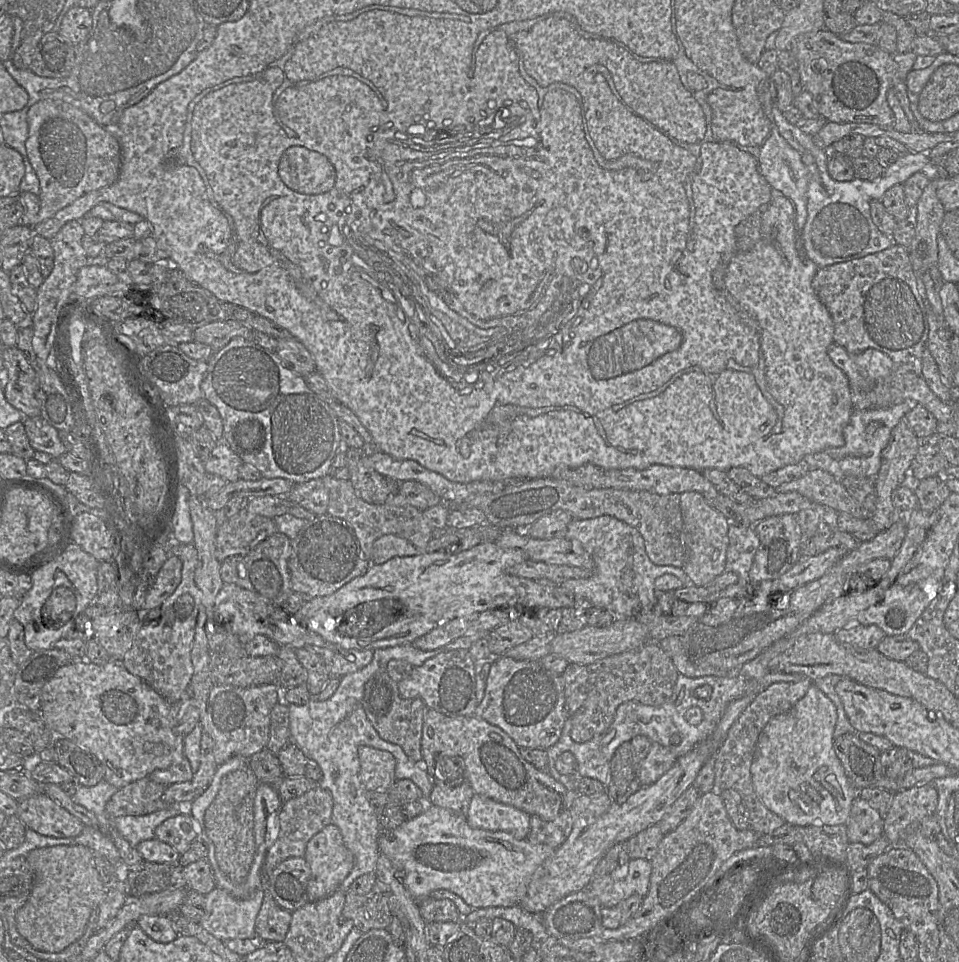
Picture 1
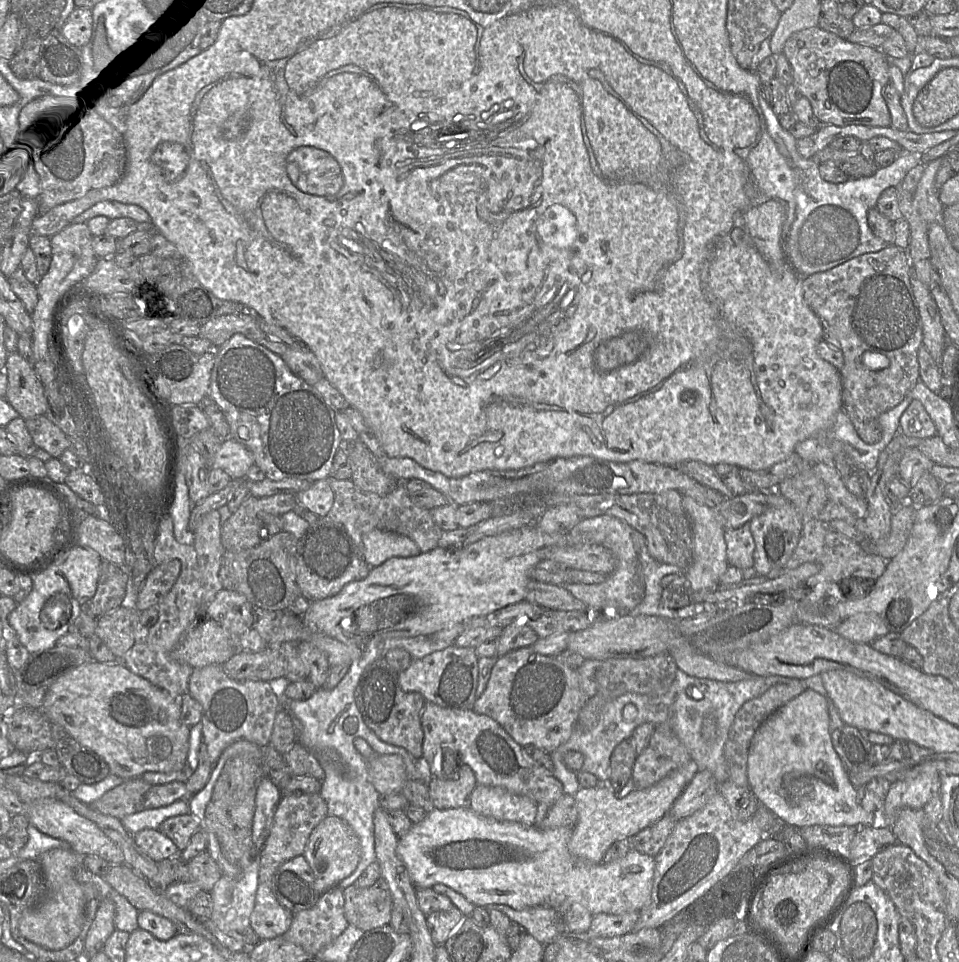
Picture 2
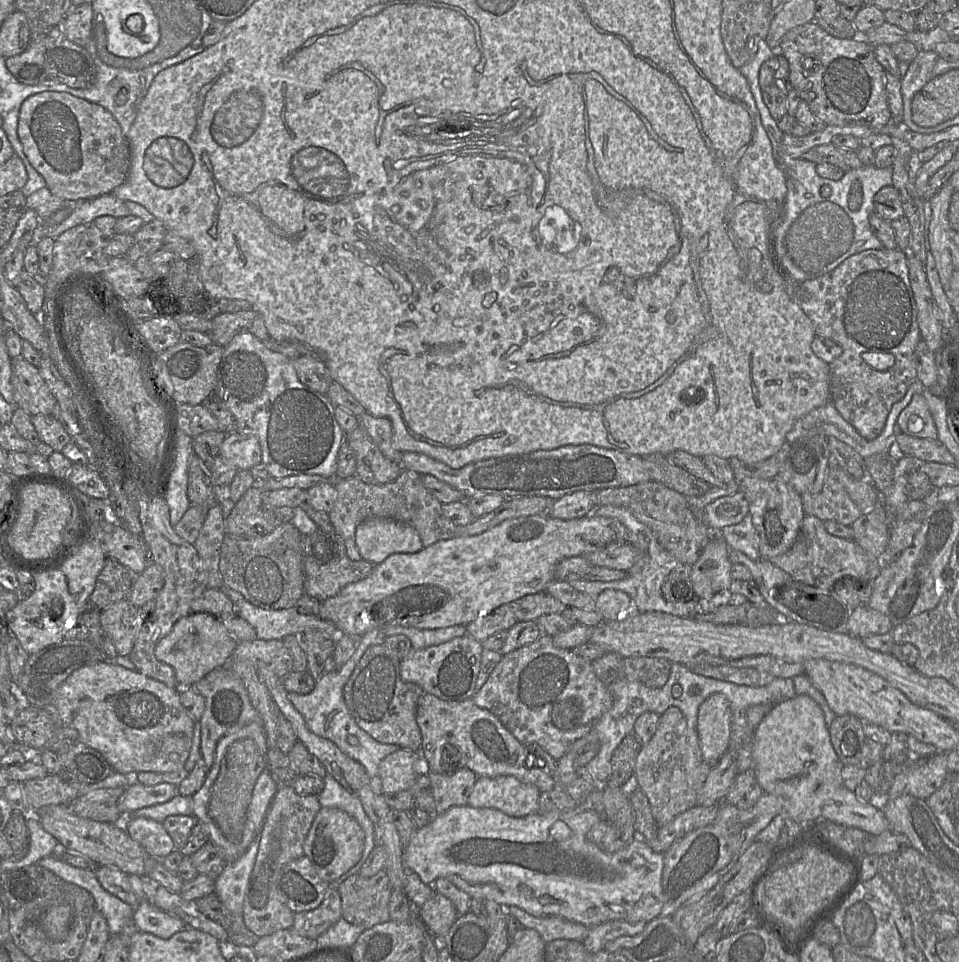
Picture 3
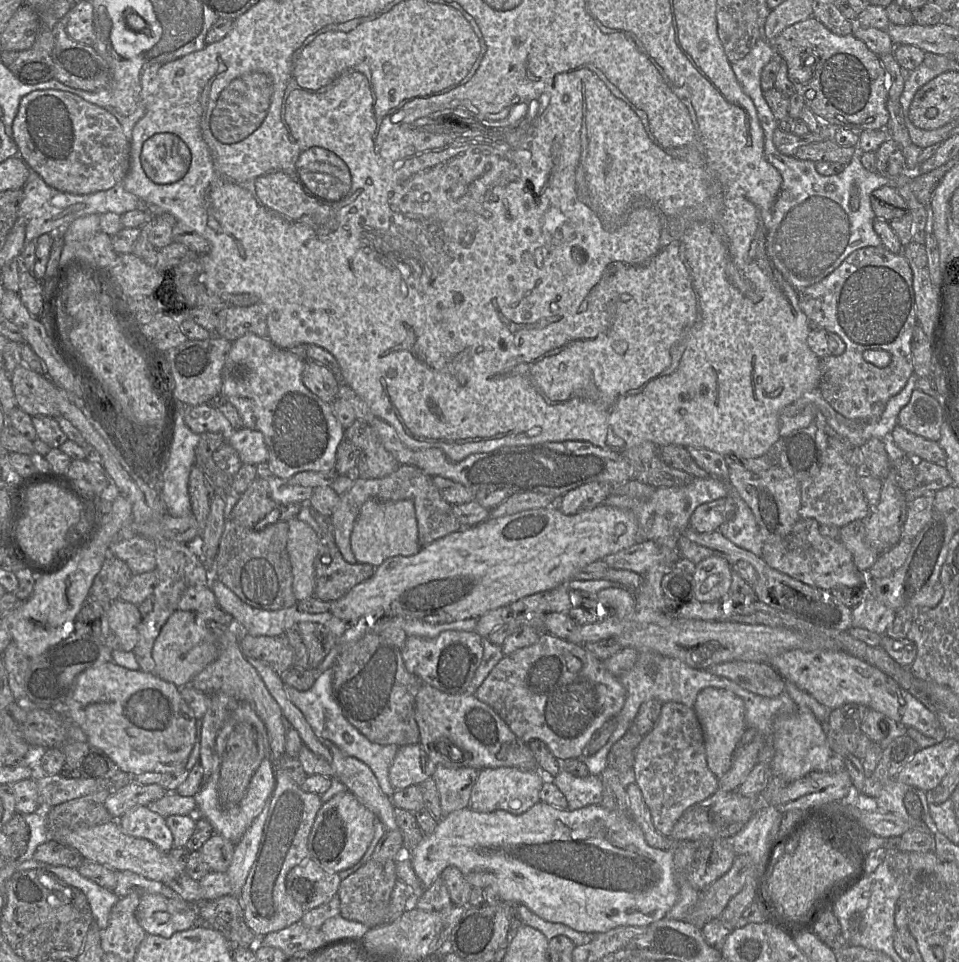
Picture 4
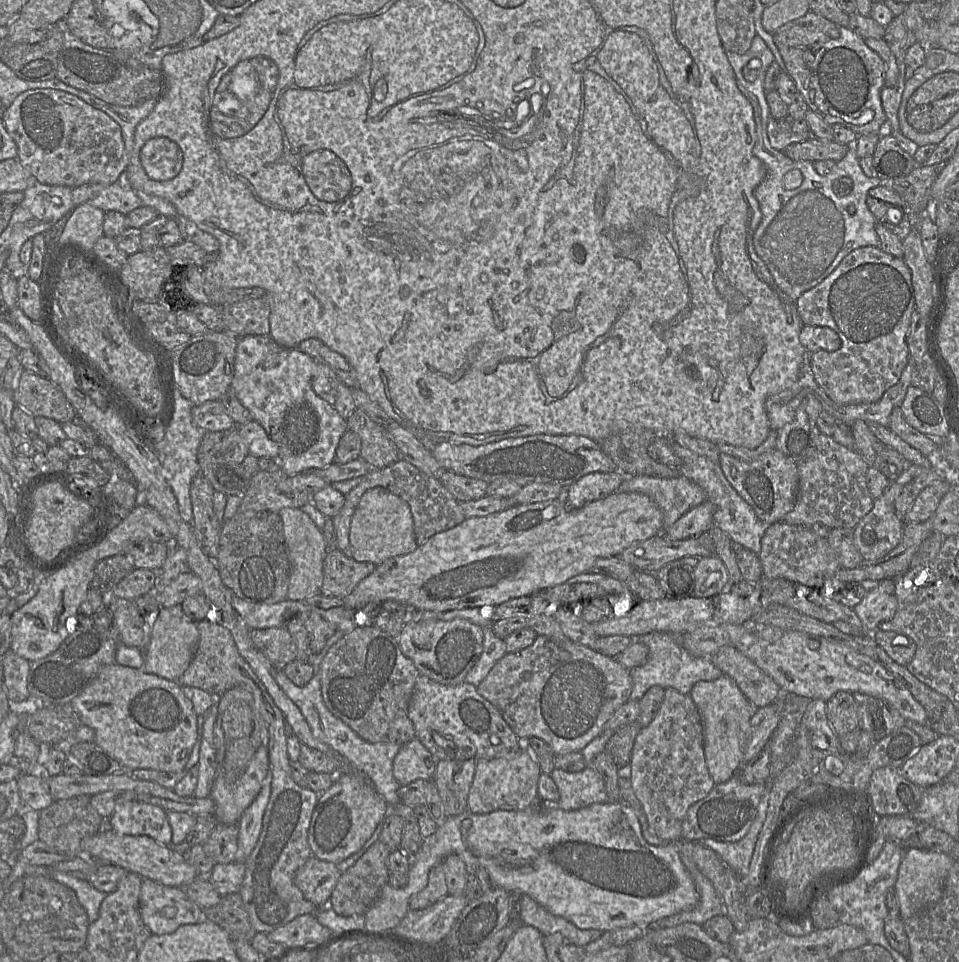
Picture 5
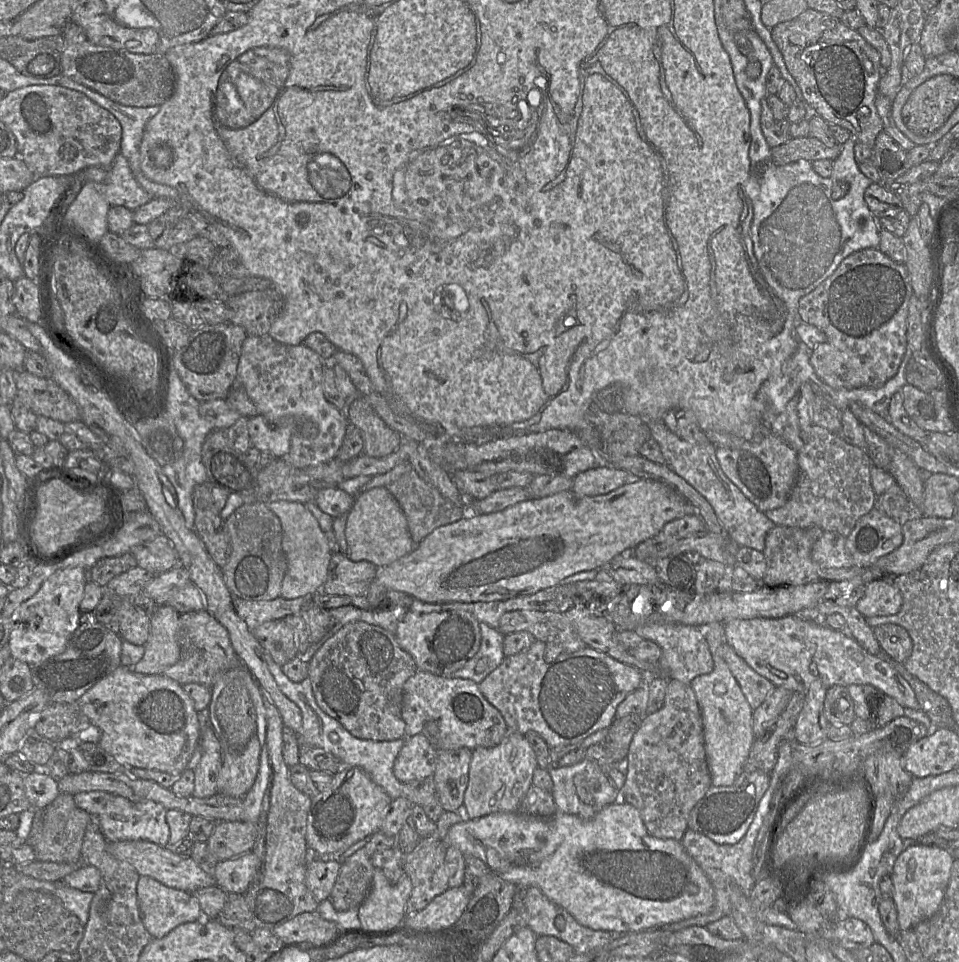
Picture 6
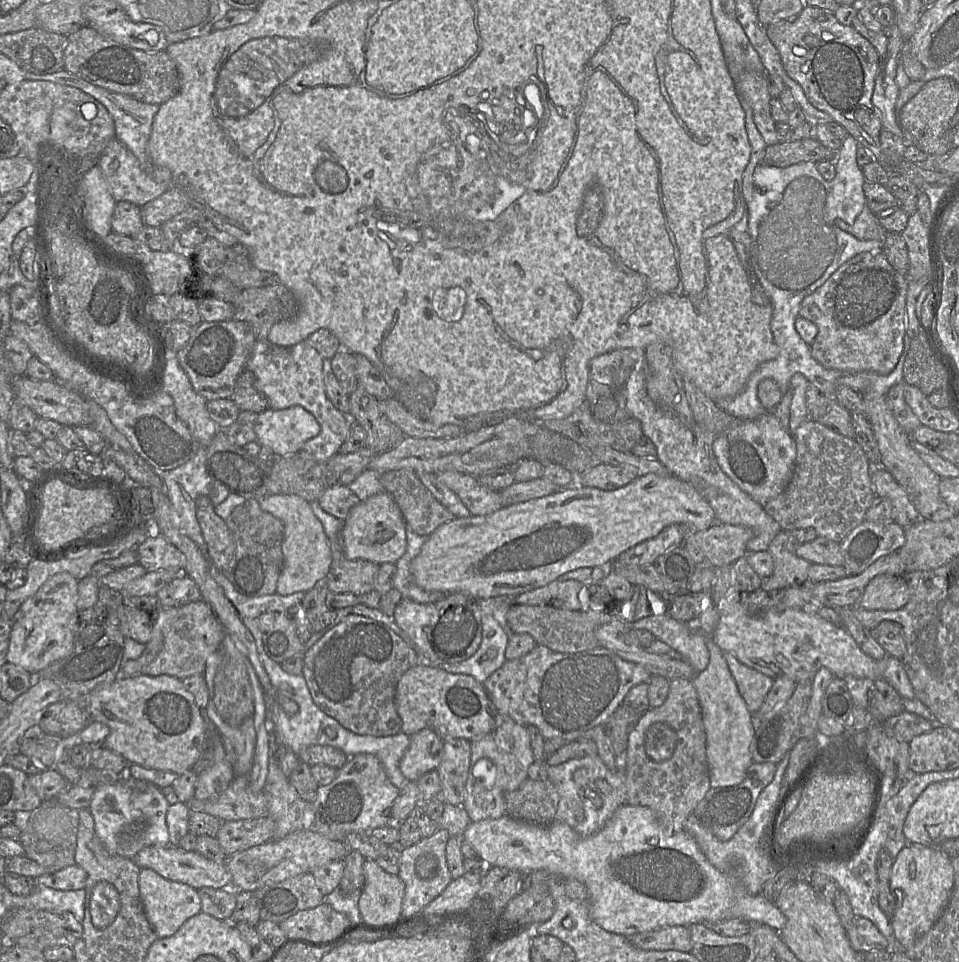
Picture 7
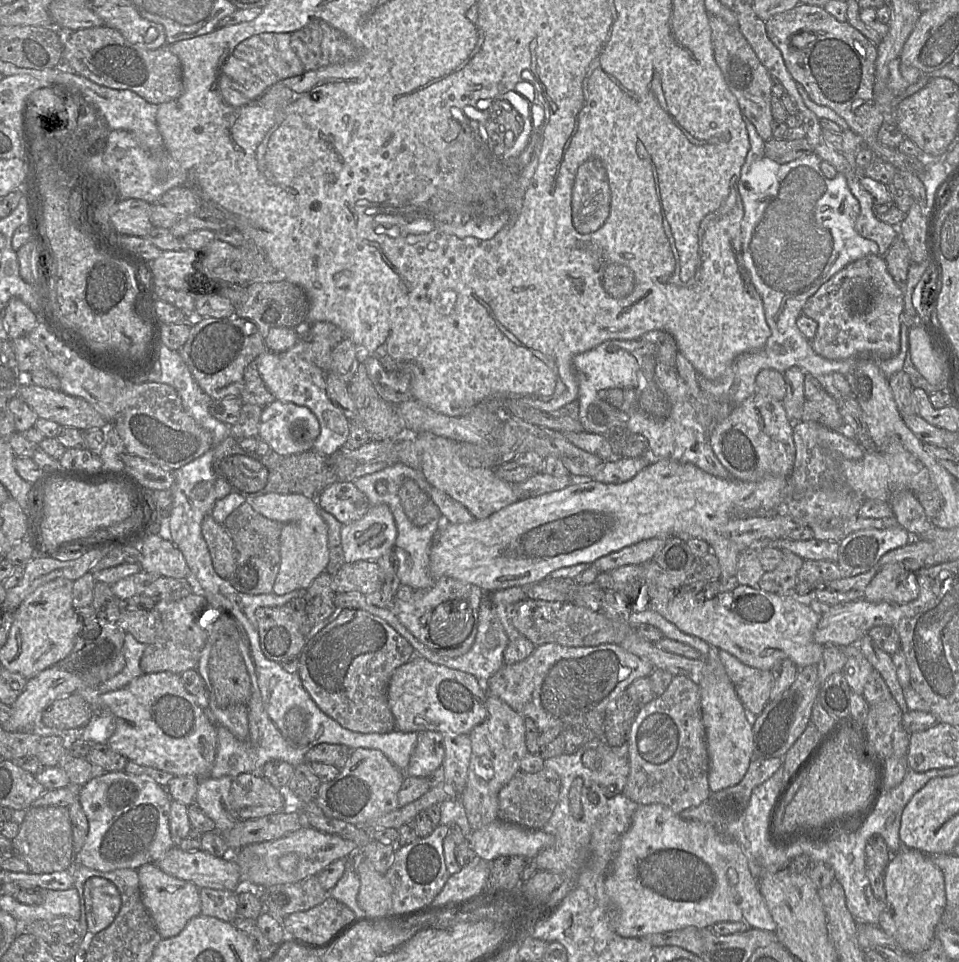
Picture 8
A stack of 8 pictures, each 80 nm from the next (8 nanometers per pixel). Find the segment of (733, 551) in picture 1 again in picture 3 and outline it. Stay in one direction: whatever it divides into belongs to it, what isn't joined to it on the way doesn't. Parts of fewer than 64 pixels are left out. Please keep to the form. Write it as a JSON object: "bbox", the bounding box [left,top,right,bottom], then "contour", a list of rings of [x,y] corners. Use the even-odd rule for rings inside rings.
{"bbox":[719,512,761,560],"contour":[[[750,512],[740,523],[726,526],[719,532],[729,548],[742,552],[751,560],[761,559],[759,535],[753,526]]]}

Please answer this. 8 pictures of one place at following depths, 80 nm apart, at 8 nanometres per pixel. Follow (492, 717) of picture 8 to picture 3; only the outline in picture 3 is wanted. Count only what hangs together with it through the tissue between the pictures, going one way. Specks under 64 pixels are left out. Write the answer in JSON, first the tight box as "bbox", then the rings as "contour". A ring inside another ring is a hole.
{"bbox":[468,776,539,817],"contour":[[[513,776],[477,778],[468,799],[474,808],[493,808],[511,817],[524,817],[538,812],[539,789]]]}

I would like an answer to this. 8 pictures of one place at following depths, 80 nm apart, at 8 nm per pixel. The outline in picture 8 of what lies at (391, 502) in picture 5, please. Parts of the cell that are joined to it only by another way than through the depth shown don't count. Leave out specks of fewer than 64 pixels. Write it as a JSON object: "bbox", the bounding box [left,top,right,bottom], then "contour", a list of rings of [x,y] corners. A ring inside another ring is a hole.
{"bbox":[341,504,397,563],"contour":[[[385,504],[370,506],[363,517],[341,529],[345,563],[377,561],[394,551],[397,534],[390,508]]]}

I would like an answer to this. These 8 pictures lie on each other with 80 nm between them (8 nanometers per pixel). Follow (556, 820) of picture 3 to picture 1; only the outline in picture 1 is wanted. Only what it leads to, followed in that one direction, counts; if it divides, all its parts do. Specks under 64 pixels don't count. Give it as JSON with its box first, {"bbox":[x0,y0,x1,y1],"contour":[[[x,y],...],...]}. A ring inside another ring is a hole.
{"bbox":[378,805,651,909],"contour":[[[427,805],[425,810],[420,815],[412,819],[405,820],[394,830],[383,830],[383,828],[381,828],[380,826],[378,847],[379,853],[383,853],[386,857],[389,858],[389,860],[394,864],[396,868],[402,871],[402,873],[404,874],[404,883],[413,898],[418,902],[418,906],[419,902],[429,897],[432,891],[438,889],[445,889],[461,897],[473,909],[488,907],[511,907],[519,905],[520,901],[526,893],[530,879],[537,870],[537,868],[556,850],[545,844],[531,844],[527,839],[518,840],[507,832],[471,828],[467,823],[466,816],[457,814],[446,808],[437,807],[435,805]],[[630,859],[626,867],[620,867],[610,875],[593,877],[585,890],[596,897],[603,908],[611,908],[634,894],[645,897],[651,873],[651,861]]]}

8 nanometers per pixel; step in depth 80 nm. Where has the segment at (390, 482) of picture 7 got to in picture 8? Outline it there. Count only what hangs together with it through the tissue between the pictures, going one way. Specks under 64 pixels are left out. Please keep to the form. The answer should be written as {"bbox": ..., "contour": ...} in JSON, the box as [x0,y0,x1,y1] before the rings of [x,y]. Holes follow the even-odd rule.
{"bbox":[398,479,443,527],"contour":[[[413,479],[403,481],[398,495],[405,514],[415,526],[424,527],[434,521],[443,521],[438,506]]]}

